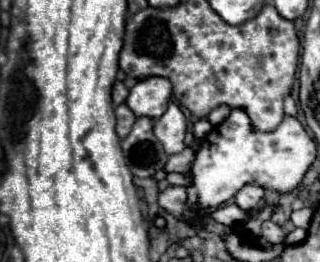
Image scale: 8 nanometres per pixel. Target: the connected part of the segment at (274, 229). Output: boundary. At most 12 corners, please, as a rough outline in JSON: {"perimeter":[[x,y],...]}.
{"perimeter":[[272,221],[261,226],[261,236],[271,244],[283,243],[286,234]]}

